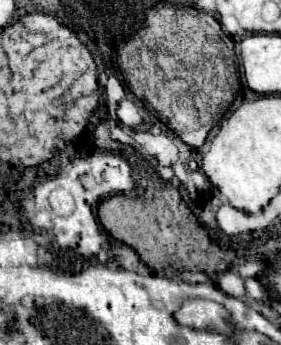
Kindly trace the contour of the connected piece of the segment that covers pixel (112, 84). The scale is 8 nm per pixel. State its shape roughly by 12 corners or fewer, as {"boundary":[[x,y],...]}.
{"boundary":[[115,76],[105,86],[107,113],[116,118],[116,108],[125,97],[123,86]]}

